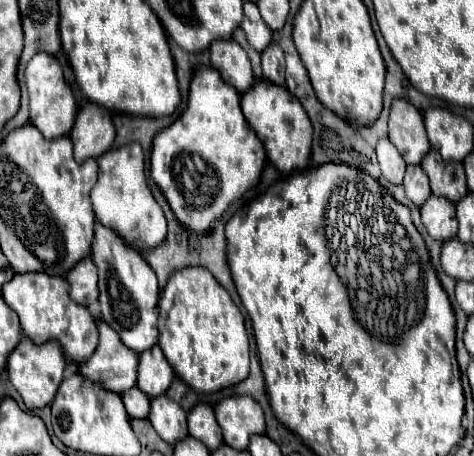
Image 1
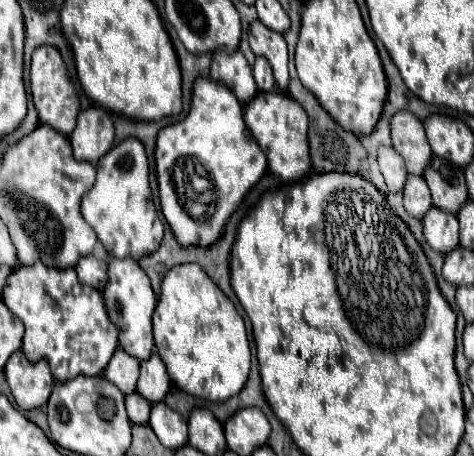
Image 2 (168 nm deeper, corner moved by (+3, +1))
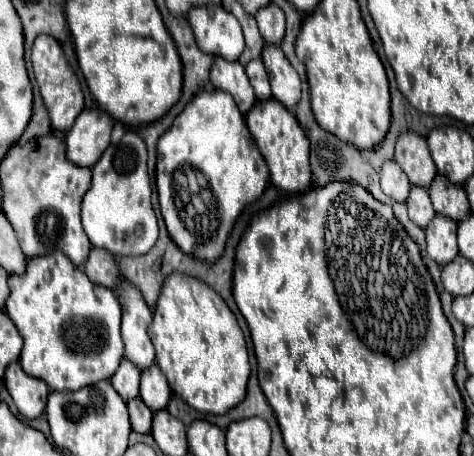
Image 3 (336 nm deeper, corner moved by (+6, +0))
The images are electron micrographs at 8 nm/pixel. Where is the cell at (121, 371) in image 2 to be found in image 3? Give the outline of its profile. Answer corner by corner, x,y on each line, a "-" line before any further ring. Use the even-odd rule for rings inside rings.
125,358
121,360
119,368
117,368
115,374
111,376
113,388
119,392
119,396
121,396
125,402
129,402
129,400
133,400
133,398
139,396
139,376
141,376
139,368
133,366
133,362
129,362
129,360
125,360

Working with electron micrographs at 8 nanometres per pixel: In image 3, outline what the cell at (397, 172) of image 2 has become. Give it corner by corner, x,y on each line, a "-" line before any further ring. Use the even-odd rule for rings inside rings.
385,160
385,164
381,166
381,188
389,198
397,202
407,200
411,182
409,178
405,178
403,170
397,166
395,160

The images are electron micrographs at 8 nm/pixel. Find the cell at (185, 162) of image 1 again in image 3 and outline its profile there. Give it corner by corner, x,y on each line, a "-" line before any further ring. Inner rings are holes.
199,90
195,98
185,106
185,110
173,120
171,128
157,142
157,194
163,220
167,224
169,236
177,246
205,262
215,262
225,248
227,236
241,214
241,210
257,200
267,182
269,170
263,154
257,150
253,142
243,114
237,110
231,94
223,90

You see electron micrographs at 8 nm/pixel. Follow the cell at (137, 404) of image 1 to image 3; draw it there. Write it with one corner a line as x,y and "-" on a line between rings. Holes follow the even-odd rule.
135,398
133,402
127,402
127,408
131,416
131,428
141,434
149,432
153,422
153,412
145,406
145,402
141,402
141,398

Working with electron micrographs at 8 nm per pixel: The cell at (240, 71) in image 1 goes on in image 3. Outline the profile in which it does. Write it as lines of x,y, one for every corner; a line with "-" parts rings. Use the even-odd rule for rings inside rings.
215,56
211,68
211,84
219,90
229,92
243,114
247,114
257,100
249,84
249,78
245,74
245,68
239,62
229,62
221,56

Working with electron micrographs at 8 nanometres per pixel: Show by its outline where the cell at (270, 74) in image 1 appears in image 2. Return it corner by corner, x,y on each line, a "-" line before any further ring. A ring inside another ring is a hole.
256,57
252,73
254,73
254,81
260,91
274,91
276,83
272,77
272,67
268,65
268,61
264,61
264,57

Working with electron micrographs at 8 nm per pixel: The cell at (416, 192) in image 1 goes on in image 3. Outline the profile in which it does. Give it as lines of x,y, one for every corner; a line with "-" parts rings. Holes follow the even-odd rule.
411,186
409,198
405,204
409,210
409,218
421,228
425,228
431,222
431,218
435,216
429,194
427,194
427,190
421,190
421,186

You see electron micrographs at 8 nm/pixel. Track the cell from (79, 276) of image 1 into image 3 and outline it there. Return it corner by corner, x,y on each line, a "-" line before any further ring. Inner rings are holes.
91,248
83,270
85,270
85,274
91,282
97,282
99,286
105,286
105,288
111,288
111,290
113,290
115,280
119,276
115,258
109,252
99,250
99,248

